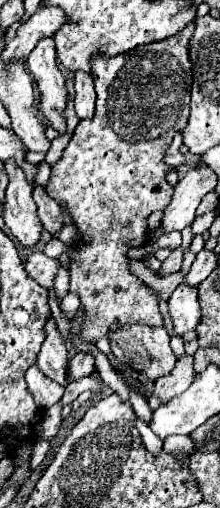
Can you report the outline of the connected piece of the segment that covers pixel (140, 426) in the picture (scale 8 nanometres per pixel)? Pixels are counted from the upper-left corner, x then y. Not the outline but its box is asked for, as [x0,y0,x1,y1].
[137,420,163,454]

